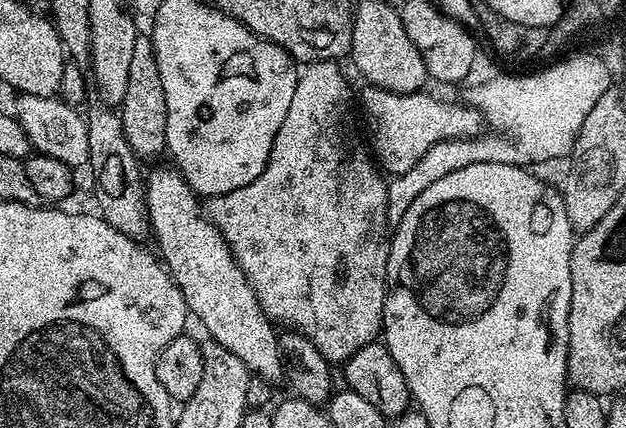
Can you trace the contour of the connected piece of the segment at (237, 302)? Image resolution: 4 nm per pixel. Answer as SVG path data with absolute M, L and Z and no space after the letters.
M170 166L159 167L152 175L146 176L147 184L147 217L149 231L155 235L155 243L159 246L158 258L171 275L171 280L178 285L187 302L187 310L192 316L199 318L199 323L208 331L210 338L217 345L229 349L233 357L237 357L245 364L248 371L256 379L275 385L284 378L283 357L279 353L279 336L276 324L263 312L241 265L233 257L229 245L221 237L221 233L207 218L201 206L200 196L183 180L178 170Z

